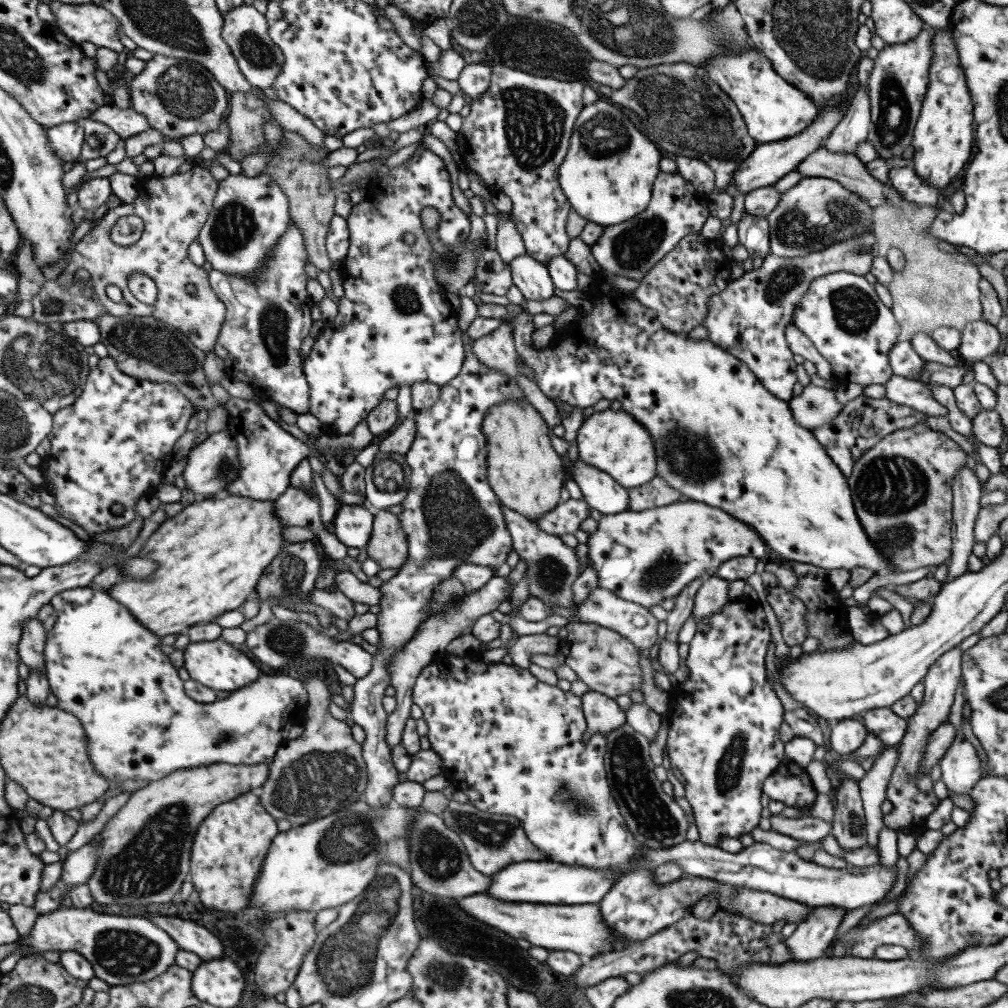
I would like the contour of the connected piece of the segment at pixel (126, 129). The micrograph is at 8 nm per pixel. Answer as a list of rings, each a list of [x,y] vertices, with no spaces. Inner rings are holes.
[[[112,103],[102,105],[92,112],[89,118],[106,124],[116,131],[123,140],[152,127],[146,116],[141,115],[131,107],[122,109]]]

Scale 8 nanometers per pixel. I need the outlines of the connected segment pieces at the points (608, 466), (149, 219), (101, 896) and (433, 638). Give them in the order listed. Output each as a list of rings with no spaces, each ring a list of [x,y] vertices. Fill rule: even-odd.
[[[623,409],[594,411],[583,421],[576,437],[581,460],[609,474],[624,488],[642,487],[656,476],[656,448],[650,434]]]
[[[203,165],[192,167],[184,174],[146,178],[141,182],[141,190],[135,202],[109,209],[97,226],[75,245],[70,262],[56,282],[66,289],[76,274],[82,272],[93,282],[93,289],[108,314],[161,320],[184,332],[200,350],[206,353],[212,351],[225,319],[226,306],[209,288],[208,272],[188,258],[188,246],[200,235],[211,212],[218,186],[219,182]],[[126,216],[139,217],[144,222],[145,230],[134,244],[120,246],[112,242],[110,230],[120,218]],[[132,272],[142,272],[155,283],[157,300],[154,304],[140,302],[129,294],[128,278]],[[188,283],[196,285],[196,295],[186,292],[185,285]],[[108,286],[116,286],[122,291],[122,302],[114,302],[107,296]]]
[[[212,764],[210,767],[181,769],[162,780],[148,783],[130,795],[126,804],[105,824],[100,835],[100,851],[94,873],[88,877],[92,899],[105,905],[133,905],[138,908],[150,904],[170,903],[188,876],[192,845],[198,826],[218,805],[248,791],[258,791],[269,776],[266,764],[232,765]]]
[[[494,575],[487,583],[484,583],[482,588],[464,595],[462,603],[458,603],[456,607],[448,609],[446,613],[436,613],[429,620],[420,624],[415,636],[397,654],[387,660],[385,668],[387,669],[388,677],[390,677],[389,686],[394,687],[396,691],[394,696],[397,701],[397,708],[387,716],[386,743],[390,745],[390,750],[402,742],[406,720],[410,718],[411,706],[415,704],[413,702],[413,687],[420,672],[429,663],[432,663],[441,652],[445,652],[452,640],[469,631],[470,626],[474,625],[480,616],[496,610],[499,604],[506,600],[506,596],[511,596],[510,590],[512,589],[506,577]]]

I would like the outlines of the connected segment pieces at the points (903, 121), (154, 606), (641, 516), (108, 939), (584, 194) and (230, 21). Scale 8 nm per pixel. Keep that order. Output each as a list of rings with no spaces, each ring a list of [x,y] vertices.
[[[925,26],[920,34],[906,44],[886,45],[874,59],[868,78],[870,90],[871,127],[867,141],[874,146],[880,159],[903,158],[904,151],[912,145],[913,132],[920,116],[922,101],[929,85],[932,63],[932,37],[936,28]]]
[[[230,494],[223,495],[219,498],[196,501],[184,507],[180,514],[173,516],[171,519],[166,519],[145,541],[138,555],[152,559],[152,561],[156,563],[156,572],[150,574],[150,578],[146,578],[146,580],[134,580],[134,578],[130,578],[130,576],[122,576],[120,583],[106,590],[106,592],[108,592],[108,595],[112,598],[116,599],[118,603],[128,608],[128,611],[136,616],[138,621],[142,620],[141,624],[144,625],[145,628],[148,628],[157,638],[162,639],[168,635],[179,635],[188,630],[192,625],[214,623],[215,619],[220,616],[220,614],[224,614],[224,612],[228,610],[239,609],[246,600],[255,596],[256,584],[258,584],[260,576],[265,574],[265,570],[268,568],[268,564],[272,562],[272,558],[276,558],[276,556],[278,556],[290,543],[286,541],[284,535],[282,535],[286,527],[287,526],[276,517],[272,501],[257,501],[250,497]]]
[[[685,499],[640,512],[626,510],[618,514],[602,515],[596,531],[589,534],[587,546],[590,562],[598,576],[598,586],[647,609],[659,605],[662,600],[675,598],[692,580],[715,576],[724,560],[736,556],[760,559],[766,552],[766,543],[760,535],[738,518],[730,516],[721,508]]]
[[[62,908],[52,913],[40,915],[30,934],[26,938],[19,936],[20,947],[29,945],[27,954],[32,954],[32,946],[36,952],[44,954],[47,950],[74,951],[82,954],[93,966],[96,978],[104,980],[112,986],[124,986],[134,984],[134,982],[146,982],[155,979],[160,974],[164,974],[170,966],[176,962],[176,954],[180,952],[180,947],[170,938],[166,931],[160,929],[150,919],[139,916],[124,916],[108,913],[95,912],[91,909]]]
[[[599,98],[590,105],[584,105],[574,123],[567,156],[559,166],[559,184],[573,211],[585,220],[606,228],[626,222],[648,207],[654,178],[660,172],[660,158],[662,156],[656,144],[638,132],[627,114],[607,99]]]
[[[242,5],[232,8],[224,14],[224,26],[221,36],[230,47],[232,55],[236,57],[238,68],[244,73],[246,80],[256,89],[262,90],[272,87],[276,76],[284,66],[282,49],[270,38],[268,23],[265,15],[260,14],[252,5]]]

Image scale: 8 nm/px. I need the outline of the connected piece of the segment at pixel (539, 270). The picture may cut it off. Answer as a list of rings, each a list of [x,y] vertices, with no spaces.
[[[527,253],[514,258],[510,263],[511,278],[523,297],[530,300],[547,300],[554,296],[554,286],[545,263],[534,260]]]

